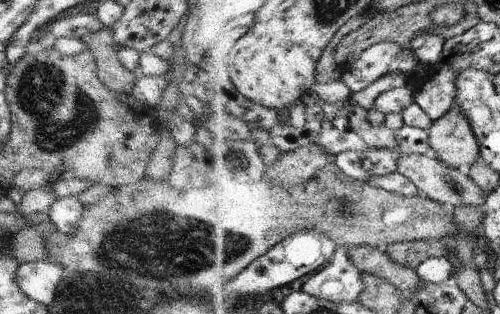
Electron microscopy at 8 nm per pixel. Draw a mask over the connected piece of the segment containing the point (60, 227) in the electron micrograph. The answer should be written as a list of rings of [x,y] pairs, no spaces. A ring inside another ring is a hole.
[[[78,197],[55,200],[47,211],[50,221],[62,235],[74,235],[83,218],[83,205]]]

